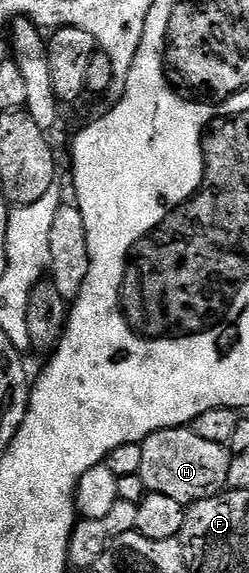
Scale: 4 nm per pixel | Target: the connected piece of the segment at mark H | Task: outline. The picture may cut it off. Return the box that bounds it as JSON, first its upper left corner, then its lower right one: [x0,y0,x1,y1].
[137,425,231,508]

